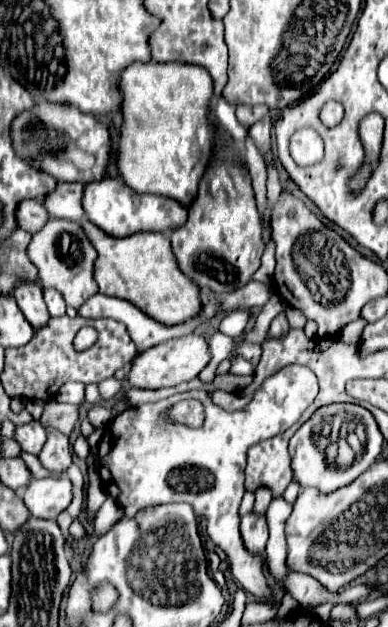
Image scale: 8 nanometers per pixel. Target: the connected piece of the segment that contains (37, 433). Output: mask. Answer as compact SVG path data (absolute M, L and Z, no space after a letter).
M32 421L28 425L16 427L16 441L20 443L22 451L38 455L46 443L46 431L38 421Z

